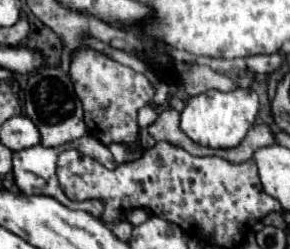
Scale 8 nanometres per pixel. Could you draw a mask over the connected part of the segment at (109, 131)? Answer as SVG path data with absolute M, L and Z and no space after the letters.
M82 48L72 58L70 78L76 96L84 104L84 122L88 126L90 136L94 136L106 146L112 142L132 146L138 142L136 114L142 106L148 106L154 96L154 86L144 74L118 64L116 60L104 56L102 52L96 52L92 48Z

